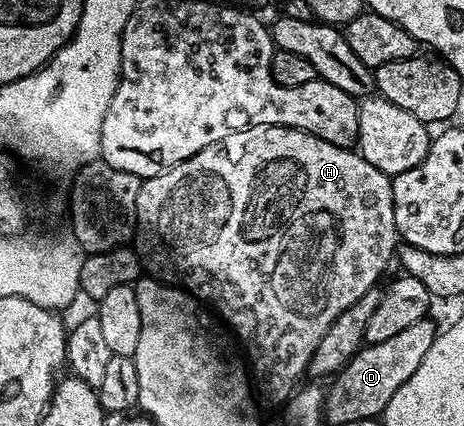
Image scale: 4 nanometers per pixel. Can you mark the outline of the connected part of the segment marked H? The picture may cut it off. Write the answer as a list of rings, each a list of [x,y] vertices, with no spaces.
[[[251,126],[248,130],[239,130],[219,138],[214,144],[202,148],[194,156],[182,160],[176,166],[163,170],[158,176],[143,179],[138,192],[136,205],[136,230],[138,238],[144,241],[142,258],[152,265],[151,273],[169,284],[183,288],[197,299],[209,302],[226,321],[232,325],[234,333],[244,345],[247,365],[254,379],[255,389],[268,402],[287,403],[301,385],[300,377],[308,374],[314,352],[322,344],[322,336],[362,296],[371,286],[377,285],[398,250],[398,235],[394,224],[394,192],[392,178],[384,174],[374,164],[370,164],[355,149],[335,146],[305,130],[295,130],[289,126]]]

